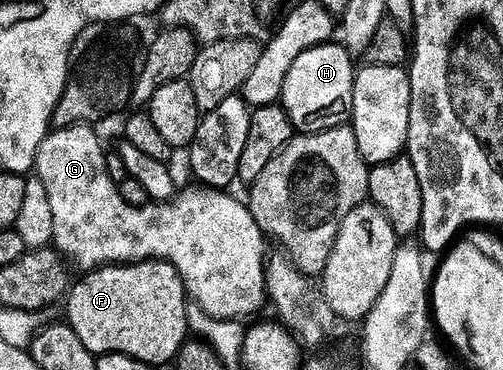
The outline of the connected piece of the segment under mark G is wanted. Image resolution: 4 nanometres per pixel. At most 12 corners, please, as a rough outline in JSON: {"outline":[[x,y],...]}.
{"outline":[[88,124],[35,177],[55,249],[91,272],[168,262],[210,317],[269,301],[266,235],[231,193],[131,206]]}

